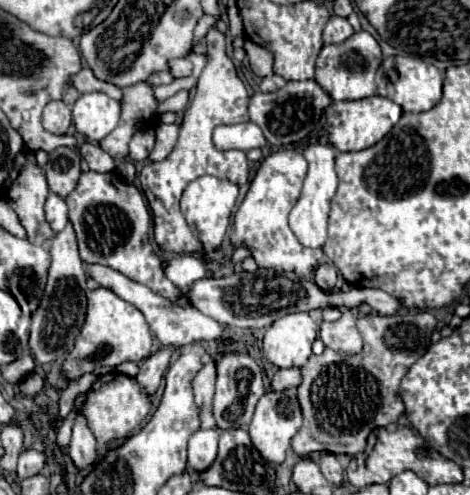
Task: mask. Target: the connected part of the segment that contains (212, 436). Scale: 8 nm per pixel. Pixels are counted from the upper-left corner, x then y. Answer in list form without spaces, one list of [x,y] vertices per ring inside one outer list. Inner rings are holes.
[[[198,429],[192,433],[188,441],[188,465],[194,471],[204,471],[210,467],[210,463],[216,459],[218,451],[218,437],[220,433],[216,429]]]

